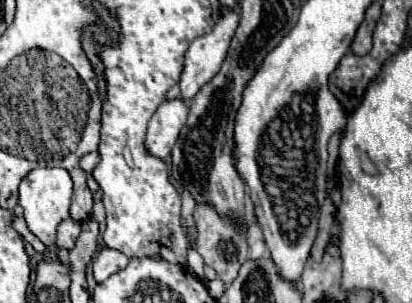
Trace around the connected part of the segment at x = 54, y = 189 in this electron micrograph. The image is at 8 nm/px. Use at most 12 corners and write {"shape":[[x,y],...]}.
{"shape":[[37,168],[19,186],[27,228],[55,244],[69,218],[73,180],[65,168]]}

